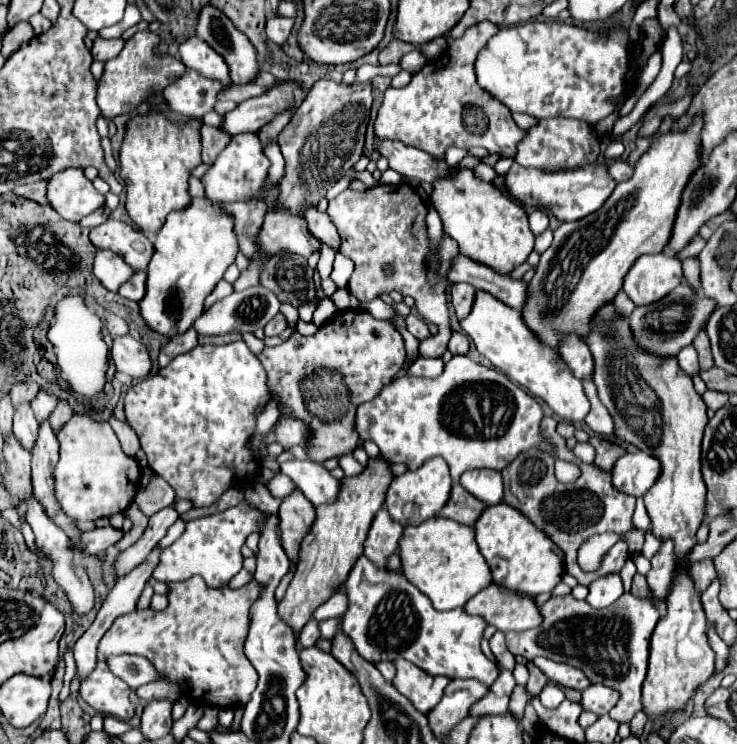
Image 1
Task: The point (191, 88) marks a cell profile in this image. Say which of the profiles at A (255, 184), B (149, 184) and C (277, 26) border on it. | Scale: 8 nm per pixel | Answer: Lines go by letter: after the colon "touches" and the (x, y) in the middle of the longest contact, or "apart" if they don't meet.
A: apart
B: touches (192, 117)
C: apart

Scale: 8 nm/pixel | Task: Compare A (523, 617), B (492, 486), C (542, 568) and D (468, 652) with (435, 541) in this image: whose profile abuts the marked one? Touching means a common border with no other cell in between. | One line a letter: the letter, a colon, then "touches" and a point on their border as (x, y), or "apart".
A: touches (477, 593)
B: apart
C: touches (482, 554)
D: touches (427, 595)

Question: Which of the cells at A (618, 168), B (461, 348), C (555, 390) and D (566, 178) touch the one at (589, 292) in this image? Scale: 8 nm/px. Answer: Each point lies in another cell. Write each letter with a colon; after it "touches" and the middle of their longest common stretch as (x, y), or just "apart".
A: touches (629, 177)
B: apart
C: touches (535, 335)
D: touches (593, 211)

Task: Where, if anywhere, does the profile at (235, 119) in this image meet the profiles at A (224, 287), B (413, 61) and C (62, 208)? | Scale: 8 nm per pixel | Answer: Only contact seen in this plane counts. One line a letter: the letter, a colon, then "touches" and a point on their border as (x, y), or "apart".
A: apart
B: apart
C: apart

